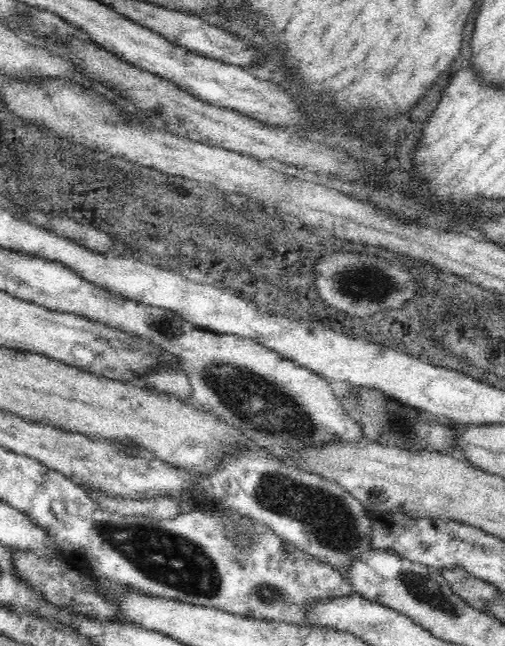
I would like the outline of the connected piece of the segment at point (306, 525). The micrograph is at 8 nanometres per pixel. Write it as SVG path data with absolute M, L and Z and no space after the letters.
M252 441L242 443L239 447L234 447L233 451L224 453L211 471L193 474L191 487L180 493L178 499L183 513L211 508L224 511L229 508L266 523L284 540L310 553L321 562L330 564L336 570L347 569L358 554L371 547L370 531L367 528L372 518L371 512L366 510L352 493L334 481L280 461Z

